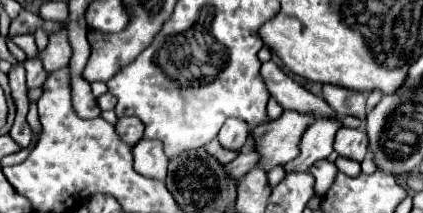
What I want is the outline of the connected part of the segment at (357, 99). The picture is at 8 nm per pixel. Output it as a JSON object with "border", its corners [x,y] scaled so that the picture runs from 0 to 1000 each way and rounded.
{"border":[[[768,399],[764,465],[797,521],[801,549],[830,540],[830,549],[844,549],[853,568],[863,559],[863,474],[868,474],[863,437],[825,427],[825,418],[792,408],[792,399]]]}

